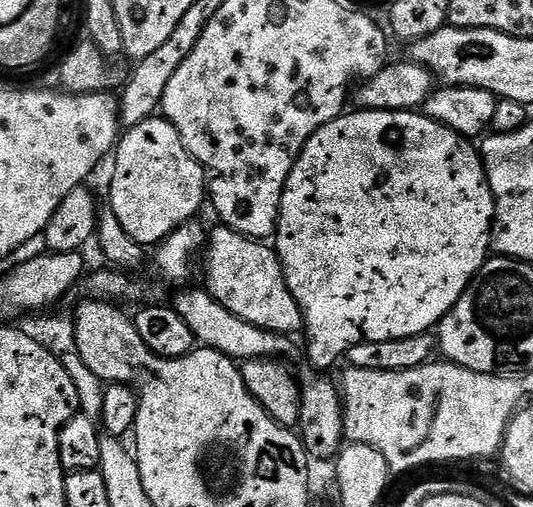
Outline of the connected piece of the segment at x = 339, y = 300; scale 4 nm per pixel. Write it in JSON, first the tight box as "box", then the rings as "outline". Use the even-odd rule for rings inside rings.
{"box":[277,109,495,371],"outline":[[[363,109],[349,112],[342,112],[340,117],[328,121],[323,127],[319,127],[319,131],[315,131],[315,135],[311,135],[311,139],[307,139],[295,167],[289,173],[287,183],[283,186],[277,216],[277,257],[281,260],[287,287],[295,303],[299,303],[303,333],[304,336],[309,336],[309,361],[317,371],[329,371],[340,357],[342,360],[348,354],[351,347],[364,341],[407,339],[407,335],[427,333],[440,326],[441,320],[453,310],[455,303],[473,282],[473,276],[481,270],[491,253],[495,199],[478,146],[470,138],[460,137],[455,131],[443,127],[443,123],[435,123],[421,111],[392,113]]]}

